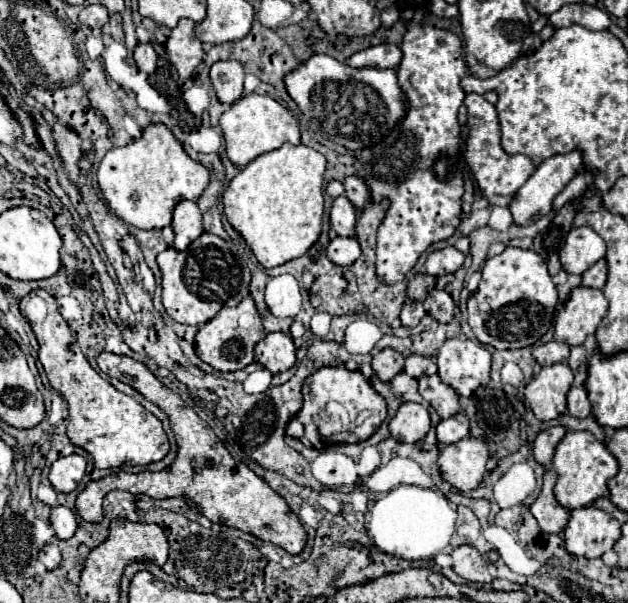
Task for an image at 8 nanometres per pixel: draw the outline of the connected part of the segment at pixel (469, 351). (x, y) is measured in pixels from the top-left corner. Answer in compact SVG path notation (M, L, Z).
M451 338L437 354L439 378L459 396L475 396L489 382L491 354L471 340Z

